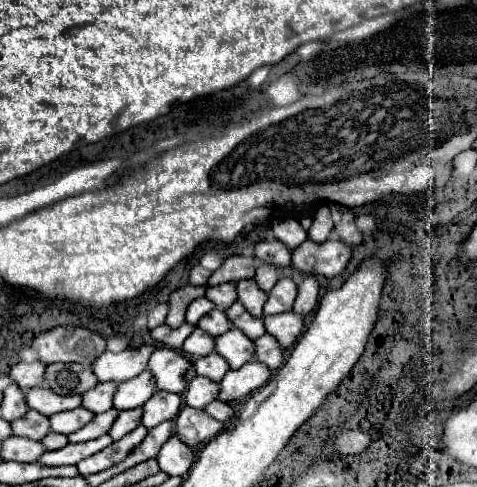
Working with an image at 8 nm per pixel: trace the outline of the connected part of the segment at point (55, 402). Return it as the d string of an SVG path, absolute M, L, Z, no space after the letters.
M34 387L26 391L26 399L28 399L28 407L36 409L38 413L50 417L58 411L66 411L66 409L74 409L82 405L82 395L58 395L52 389L44 389L44 387Z

